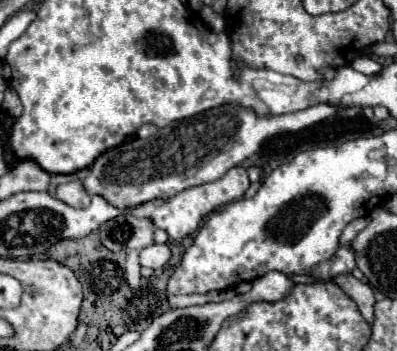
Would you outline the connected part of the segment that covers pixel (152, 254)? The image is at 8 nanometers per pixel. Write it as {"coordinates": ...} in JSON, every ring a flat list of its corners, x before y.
{"coordinates":[[152,244,140,252,140,262,142,262,142,266,156,270,156,268,166,266,170,256,172,256,172,252,170,252,168,244]]}

